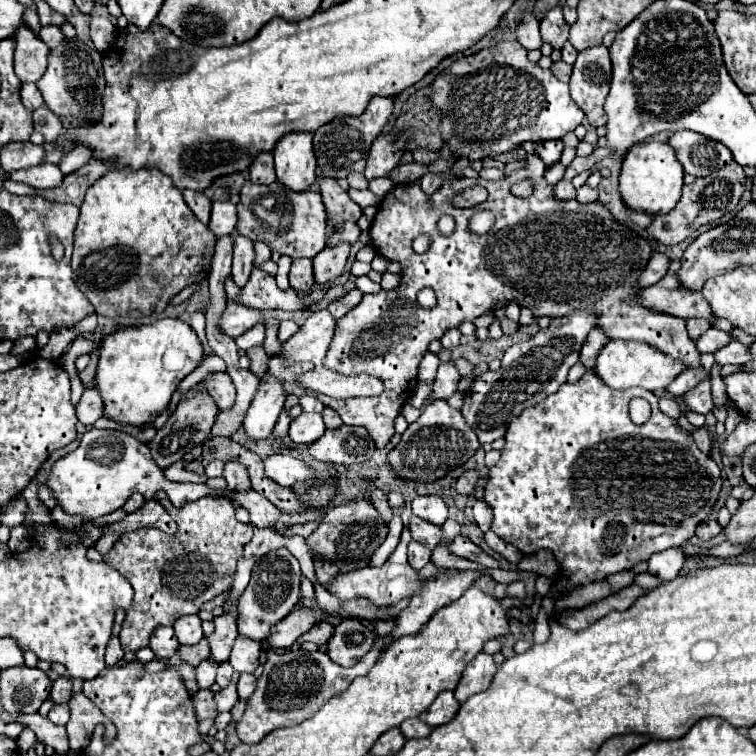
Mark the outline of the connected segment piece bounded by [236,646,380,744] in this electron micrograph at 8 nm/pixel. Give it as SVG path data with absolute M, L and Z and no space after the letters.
M374 646L370 650L370 654L366 654L358 662L358 666L342 668L336 662L332 662L326 652L320 652L320 650L314 650L314 652L306 652L300 648L284 650L284 652L268 650L268 660L264 664L264 672L256 682L256 690L246 700L246 710L244 710L242 720L236 722L238 738L244 744L258 744L268 732L272 732L276 728L296 726L296 724L308 720L310 716L314 716L320 710L320 706L326 700L344 692L356 676L364 676L374 666L378 656L380 656L380 650L378 650L378 646Z

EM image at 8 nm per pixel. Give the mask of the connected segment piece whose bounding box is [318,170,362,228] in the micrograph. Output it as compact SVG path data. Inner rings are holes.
M318 170L318 182L320 182L322 200L328 212L328 224L338 228L346 220L358 222L358 218L362 216L362 210L356 202L350 200L346 190L342 190L334 178L324 176L320 170Z

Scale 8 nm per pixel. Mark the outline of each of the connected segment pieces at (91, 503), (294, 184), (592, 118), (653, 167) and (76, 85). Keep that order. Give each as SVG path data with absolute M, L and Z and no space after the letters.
M90 428L82 436L80 446L52 466L48 488L54 490L58 504L64 506L68 514L82 514L86 520L114 512L134 492L140 492L144 498L152 498L158 490L164 490L174 506L184 506L202 496L226 492L226 490L212 490L205 483L168 482L162 470L156 466L148 444L120 430L98 430L98 428Z
M288 132L272 150L276 176L292 190L308 190L316 180L316 156L310 132Z
M604 44L578 52L578 60L570 78L570 94L572 100L588 116L588 122L592 126L606 124L606 114L602 106L610 90L610 78L610 54Z
M642 142L642 144L632 146L628 150L628 154L624 156L618 190L620 190L620 196L628 208L638 210L638 212L646 212L652 216L666 214L680 200L682 176L684 176L682 164L678 162L670 144Z
M78 38L64 40L58 50L52 50L48 56L48 68L44 76L36 82L38 90L44 96L46 106L60 118L78 118L86 124L94 124L102 118L102 94L104 94L104 70L98 50L88 48Z

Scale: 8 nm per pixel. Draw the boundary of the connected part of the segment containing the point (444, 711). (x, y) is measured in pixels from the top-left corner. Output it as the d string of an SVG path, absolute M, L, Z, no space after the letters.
M446 690L446 692L440 692L436 696L436 700L428 706L428 710L424 710L418 718L434 728L434 726L450 722L454 718L454 714L458 712L458 708L460 708L458 700L454 698L454 694L450 690Z

